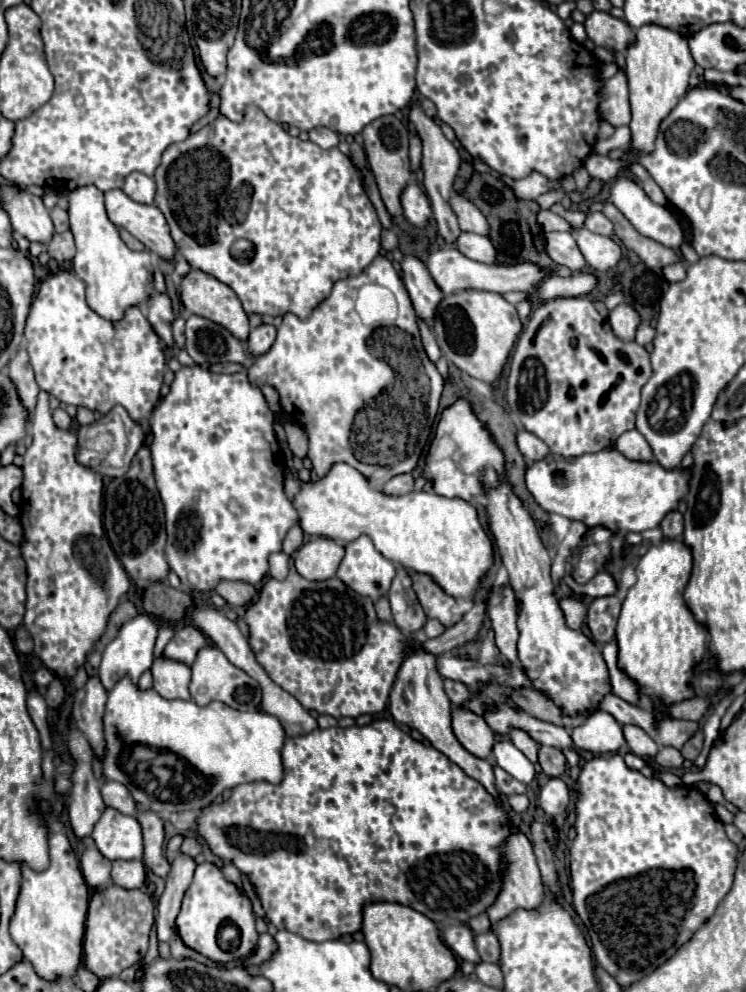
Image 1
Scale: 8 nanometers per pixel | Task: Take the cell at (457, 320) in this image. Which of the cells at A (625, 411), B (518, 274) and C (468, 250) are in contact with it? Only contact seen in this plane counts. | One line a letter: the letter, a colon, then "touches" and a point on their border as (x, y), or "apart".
A: touches (515, 341)
B: touches (474, 289)
C: apart

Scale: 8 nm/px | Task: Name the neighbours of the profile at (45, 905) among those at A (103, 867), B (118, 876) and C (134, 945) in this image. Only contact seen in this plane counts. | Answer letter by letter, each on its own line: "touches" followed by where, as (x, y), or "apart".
A: touches (82, 873)
B: apart
C: touches (84, 931)

